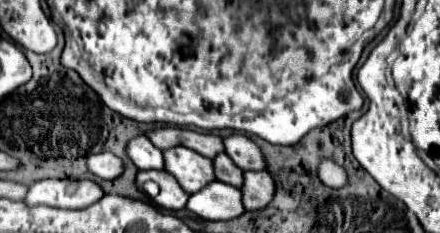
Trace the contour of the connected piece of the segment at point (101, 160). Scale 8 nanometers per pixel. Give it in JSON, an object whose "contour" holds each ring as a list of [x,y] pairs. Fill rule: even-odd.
{"contour":[[[103,151],[103,153],[97,153],[97,155],[91,155],[87,159],[87,167],[91,173],[95,173],[97,177],[101,179],[115,179],[123,173],[125,165],[123,165],[123,159],[109,153],[109,151]]]}

